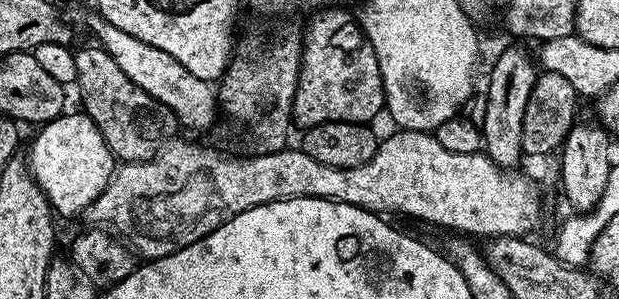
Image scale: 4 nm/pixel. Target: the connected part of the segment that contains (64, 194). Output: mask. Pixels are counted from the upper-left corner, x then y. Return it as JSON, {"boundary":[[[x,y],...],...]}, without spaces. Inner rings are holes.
{"boundary":[[[80,110],[65,111],[37,132],[40,133],[32,140],[26,163],[36,185],[51,204],[53,213],[57,217],[87,213],[102,190],[106,190],[112,173],[118,167],[110,146],[106,146],[106,138],[102,138],[98,126],[94,126],[92,119]]]}

